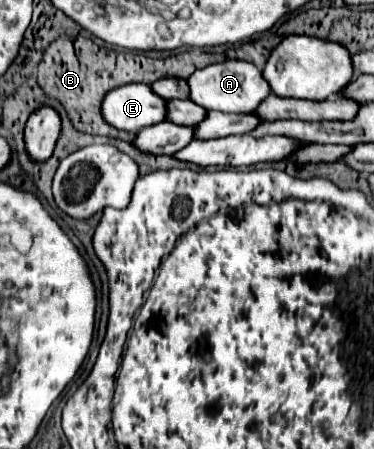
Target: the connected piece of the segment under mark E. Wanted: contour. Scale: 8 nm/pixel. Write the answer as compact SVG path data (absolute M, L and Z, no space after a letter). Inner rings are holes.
M130 83L112 89L104 97L102 115L112 127L136 133L146 125L166 121L166 99L156 95L152 85Z

